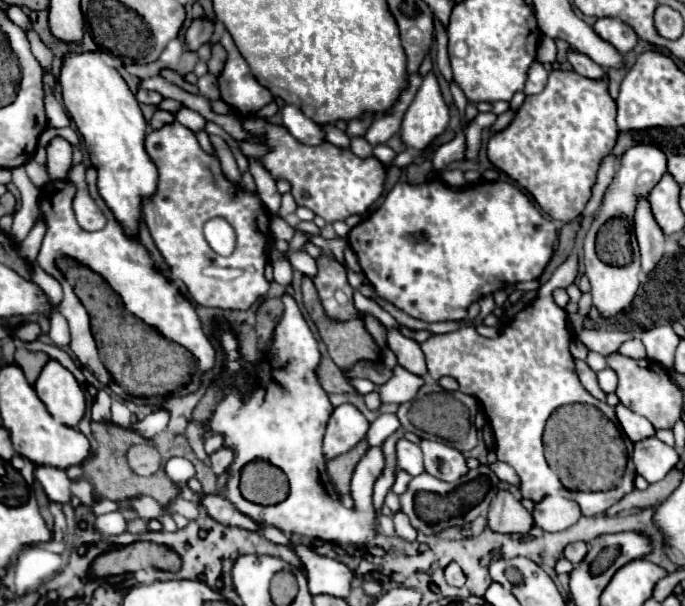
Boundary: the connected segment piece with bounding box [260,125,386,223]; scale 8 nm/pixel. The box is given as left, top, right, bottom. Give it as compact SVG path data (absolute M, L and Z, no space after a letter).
M268 125L264 143L270 145L272 151L260 159L262 165L276 179L290 181L290 193L296 203L312 209L316 215L326 219L326 223L344 221L350 215L364 215L384 191L386 167L376 157L360 159L350 149L338 149L328 141L316 147L300 145L284 127L278 125Z

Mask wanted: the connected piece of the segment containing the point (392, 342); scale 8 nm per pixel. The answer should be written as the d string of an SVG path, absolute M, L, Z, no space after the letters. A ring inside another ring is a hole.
M398 329L388 331L388 347L396 353L398 365L408 369L414 375L424 375L426 373L426 361L420 345L414 339L408 339L400 335Z

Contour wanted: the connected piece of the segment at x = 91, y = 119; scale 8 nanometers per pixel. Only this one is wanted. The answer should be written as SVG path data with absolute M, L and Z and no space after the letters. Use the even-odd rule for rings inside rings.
M104 49L94 53L66 53L62 59L58 85L62 91L64 107L84 137L92 165L98 171L100 195L116 219L124 225L124 231L128 235L136 235L138 219L142 213L140 197L148 197L148 193L156 189L156 167L152 161L148 161L148 153L144 153L148 125L142 117L140 105L122 75L112 67L118 67L118 59L120 62L119 57ZM102 54L107 56L107 63L102 59Z

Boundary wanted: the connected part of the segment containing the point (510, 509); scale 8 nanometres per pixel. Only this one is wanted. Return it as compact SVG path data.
M498 491L492 509L488 511L488 527L496 533L512 535L512 533L530 533L534 527L532 513L524 509L520 501L514 499L508 491Z

